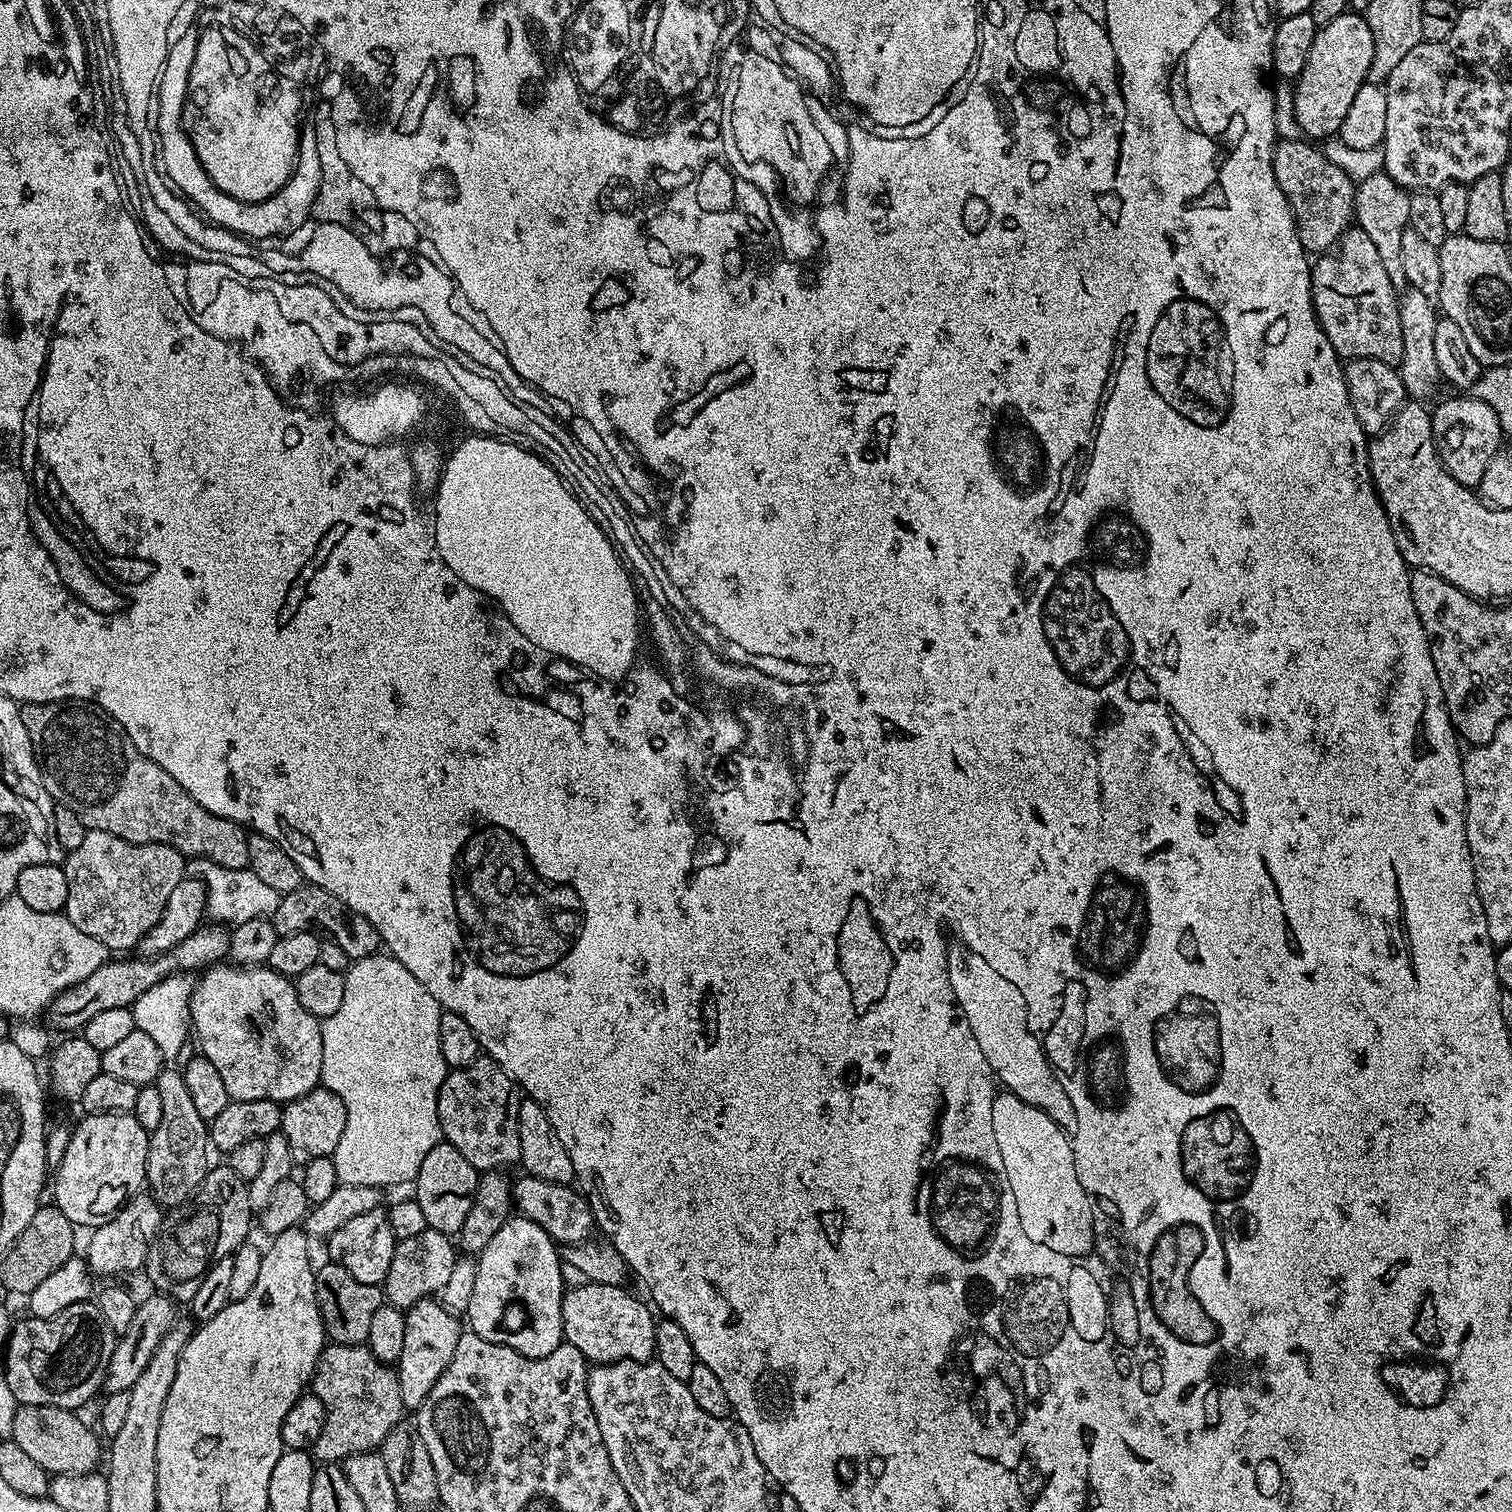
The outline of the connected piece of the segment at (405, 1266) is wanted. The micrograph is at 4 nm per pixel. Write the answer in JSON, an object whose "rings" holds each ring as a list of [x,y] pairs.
{"rings":[[[429,1227],[422,1234],[414,1234],[414,1238],[397,1240],[394,1259],[390,1262],[390,1270],[382,1285],[385,1301],[393,1308],[407,1310],[413,1308],[418,1301],[439,1294],[446,1286],[458,1259],[453,1241],[451,1244],[448,1240],[451,1239],[445,1233],[436,1232]]]}

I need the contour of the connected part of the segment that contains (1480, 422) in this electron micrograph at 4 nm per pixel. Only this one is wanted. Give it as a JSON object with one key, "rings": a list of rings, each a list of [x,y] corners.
{"rings":[[[1456,394],[1453,400],[1444,400],[1431,409],[1432,433],[1440,460],[1446,470],[1462,486],[1475,489],[1482,482],[1482,474],[1490,466],[1490,458],[1501,451],[1502,433],[1498,414],[1486,402],[1477,400],[1471,394]]]}

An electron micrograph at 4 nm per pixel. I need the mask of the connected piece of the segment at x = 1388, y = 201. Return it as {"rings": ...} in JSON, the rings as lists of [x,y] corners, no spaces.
{"rings":[[[1387,172],[1374,173],[1372,177],[1356,184],[1355,223],[1369,236],[1370,242],[1374,242],[1382,258],[1382,267],[1386,269],[1386,274],[1390,274],[1390,282],[1394,282],[1397,290],[1403,289],[1406,284],[1402,270],[1402,234],[1410,226],[1409,218],[1409,189],[1398,186],[1398,182],[1390,179]]]}

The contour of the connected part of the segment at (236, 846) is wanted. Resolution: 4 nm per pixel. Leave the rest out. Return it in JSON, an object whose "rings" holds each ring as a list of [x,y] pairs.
{"rings":[[[59,700],[58,702],[46,702],[45,704],[20,704],[20,717],[22,718],[22,726],[26,726],[26,734],[30,734],[32,753],[36,755],[36,762],[40,765],[46,790],[52,795],[52,799],[56,804],[74,810],[74,814],[78,814],[78,822],[82,822],[85,829],[114,834],[118,838],[130,841],[131,844],[168,844],[172,848],[177,848],[185,858],[205,856],[205,861],[221,864],[227,868],[248,868],[249,833],[244,825],[236,824],[230,818],[210,814],[210,810],[198,806],[198,802],[194,802],[194,798],[190,798],[190,794],[186,794],[186,790],[182,790],[182,786],[178,786],[178,782],[174,782],[174,778],[170,778],[170,774],[166,774],[166,770],[162,770],[162,766],[158,766],[158,762],[146,758],[140,753],[138,746],[134,746],[134,742],[130,742],[130,738],[115,720],[97,710],[91,703]]]}

